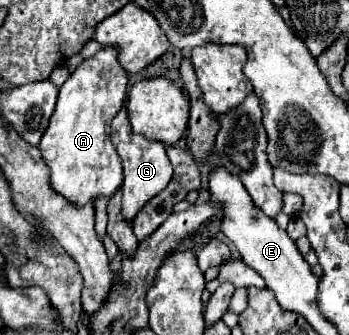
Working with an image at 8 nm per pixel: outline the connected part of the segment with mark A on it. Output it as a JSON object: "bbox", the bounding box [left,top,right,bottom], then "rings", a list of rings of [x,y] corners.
{"bbox":[39,48,127,206],"rings":[[[103,48],[93,58],[83,60],[59,88],[57,106],[39,142],[39,150],[51,172],[51,188],[75,206],[95,202],[99,196],[111,198],[123,182],[121,162],[109,140],[109,124],[125,104],[127,84],[127,72],[119,66],[115,50]]]}

